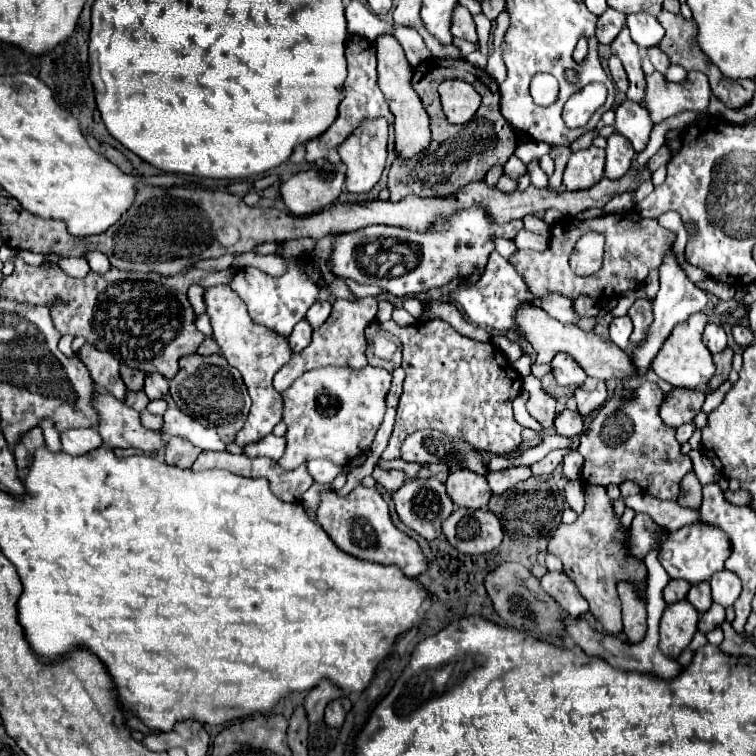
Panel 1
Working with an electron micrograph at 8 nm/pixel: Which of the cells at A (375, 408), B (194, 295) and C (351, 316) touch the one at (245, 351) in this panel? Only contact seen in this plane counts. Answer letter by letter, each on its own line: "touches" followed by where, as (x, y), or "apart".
A: touches (283, 406)
B: touches (204, 301)
C: touches (277, 371)

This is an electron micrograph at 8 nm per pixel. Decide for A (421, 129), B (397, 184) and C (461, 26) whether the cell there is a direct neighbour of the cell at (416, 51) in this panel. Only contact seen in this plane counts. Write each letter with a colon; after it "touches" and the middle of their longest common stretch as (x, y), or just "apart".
A: touches (403, 50)
B: touches (423, 61)
C: apart

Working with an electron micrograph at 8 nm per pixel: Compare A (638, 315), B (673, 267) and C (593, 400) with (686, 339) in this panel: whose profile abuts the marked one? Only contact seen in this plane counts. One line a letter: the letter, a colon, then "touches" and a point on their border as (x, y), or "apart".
A: apart
B: touches (670, 333)
C: apart

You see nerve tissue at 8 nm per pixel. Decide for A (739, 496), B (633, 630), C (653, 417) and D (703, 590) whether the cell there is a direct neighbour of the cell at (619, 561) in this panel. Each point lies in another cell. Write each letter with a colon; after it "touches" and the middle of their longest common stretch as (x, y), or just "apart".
A: apart
B: touches (620, 599)
C: touches (596, 484)
D: apart

